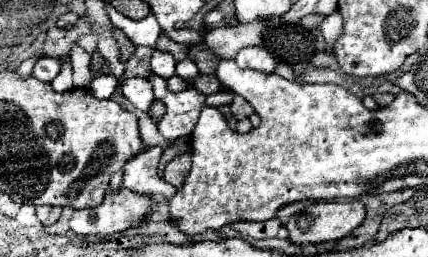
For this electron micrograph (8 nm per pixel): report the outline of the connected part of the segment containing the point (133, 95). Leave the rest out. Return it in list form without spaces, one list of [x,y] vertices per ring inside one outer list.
[[[137,76],[125,78],[125,80],[121,82],[121,90],[123,90],[123,96],[125,96],[135,108],[145,110],[145,112],[151,108],[153,100],[155,100],[155,96],[153,96],[153,86],[151,86],[151,82],[149,82],[147,78],[137,78]]]

